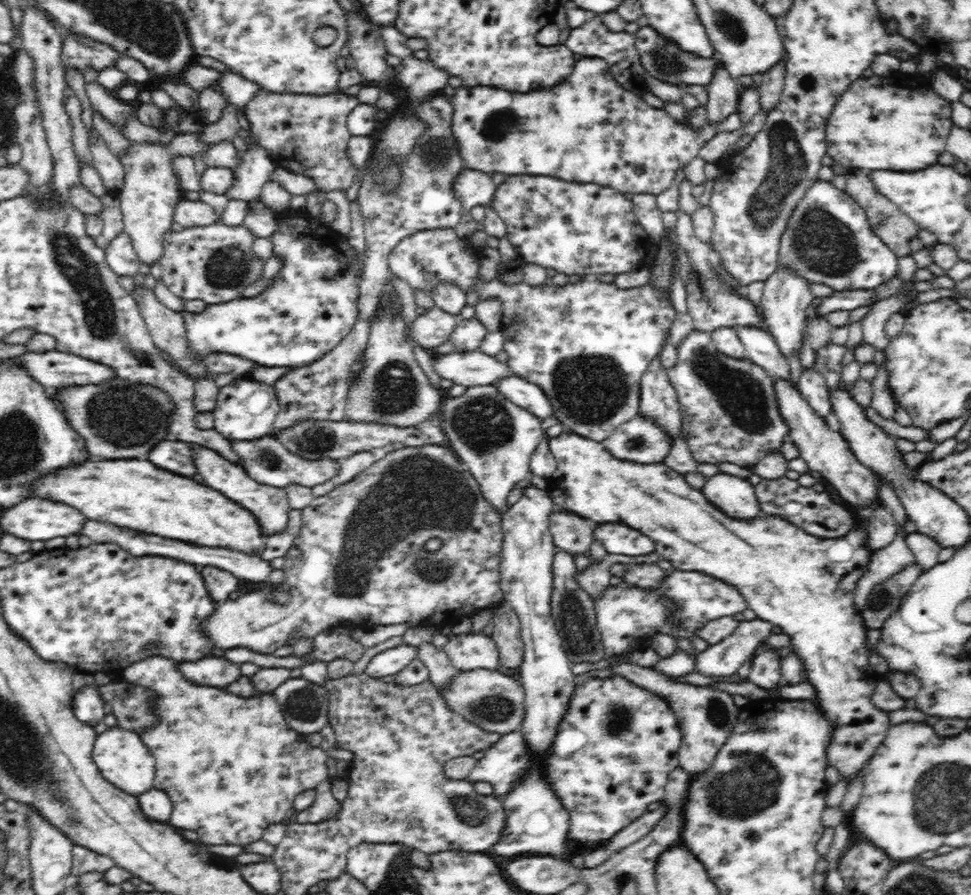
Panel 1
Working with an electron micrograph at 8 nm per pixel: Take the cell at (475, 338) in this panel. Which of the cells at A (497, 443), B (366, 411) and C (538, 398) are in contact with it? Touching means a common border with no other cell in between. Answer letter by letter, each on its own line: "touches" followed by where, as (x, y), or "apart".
A: apart
B: apart
C: apart

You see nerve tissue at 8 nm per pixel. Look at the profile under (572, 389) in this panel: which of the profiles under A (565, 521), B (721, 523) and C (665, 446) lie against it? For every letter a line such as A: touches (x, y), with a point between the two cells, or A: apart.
A: apart
B: touches (582, 435)
C: touches (619, 425)

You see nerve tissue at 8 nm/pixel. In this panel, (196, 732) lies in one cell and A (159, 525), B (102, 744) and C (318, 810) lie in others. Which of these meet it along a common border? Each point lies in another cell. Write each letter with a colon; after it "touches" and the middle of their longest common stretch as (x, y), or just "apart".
A: apart
B: touches (151, 755)
C: touches (319, 782)

